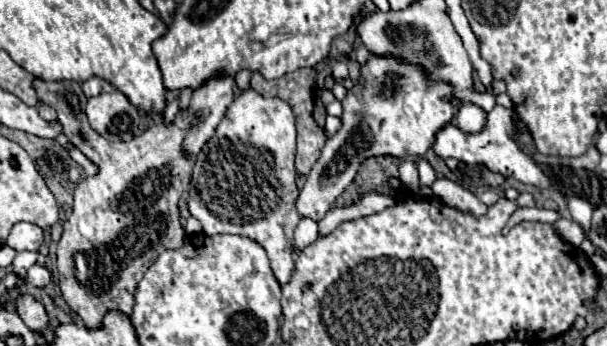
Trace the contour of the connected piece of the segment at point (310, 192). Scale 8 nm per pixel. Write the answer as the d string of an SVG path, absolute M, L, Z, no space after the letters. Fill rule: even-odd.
M373 54L361 64L361 78L355 82L345 100L341 128L329 136L319 160L311 168L305 186L297 198L301 216L321 220L335 204L337 196L353 182L359 166L373 156L417 158L433 148L435 136L457 114L453 86L445 80L433 80L419 64L407 64L393 54Z

